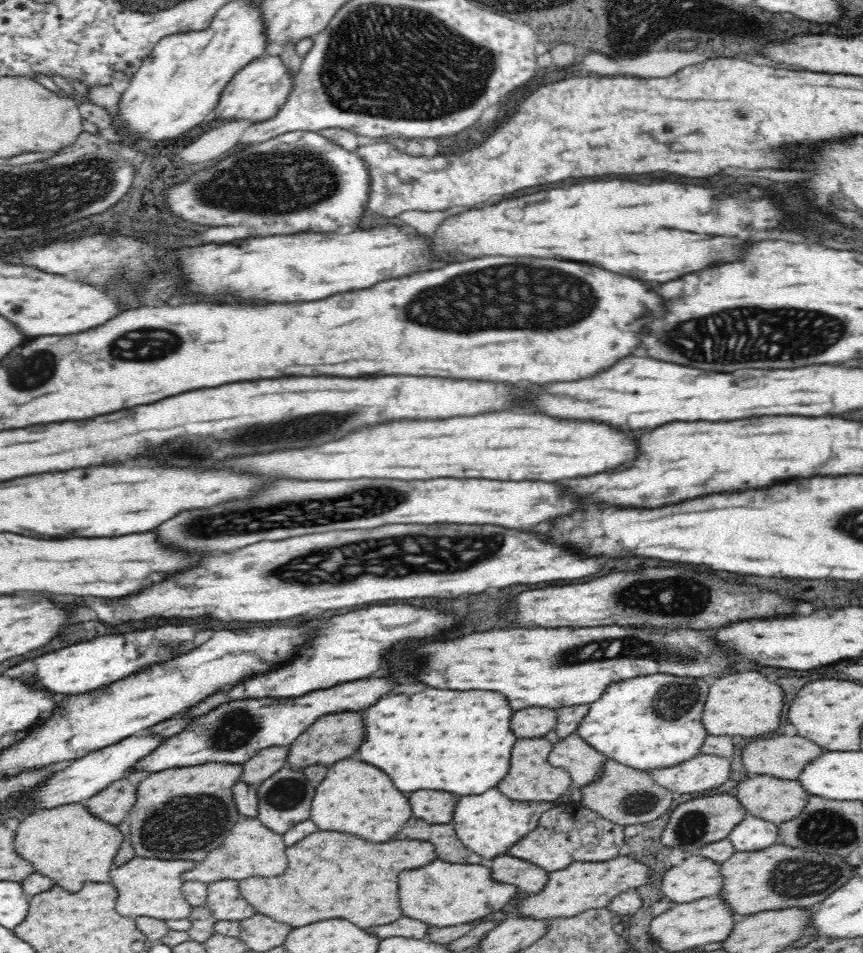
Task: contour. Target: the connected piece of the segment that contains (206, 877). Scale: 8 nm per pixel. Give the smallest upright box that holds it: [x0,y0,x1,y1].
[183,815,288,885]

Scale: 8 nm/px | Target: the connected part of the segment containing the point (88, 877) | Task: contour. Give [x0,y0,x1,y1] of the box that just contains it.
[14,803,125,893]

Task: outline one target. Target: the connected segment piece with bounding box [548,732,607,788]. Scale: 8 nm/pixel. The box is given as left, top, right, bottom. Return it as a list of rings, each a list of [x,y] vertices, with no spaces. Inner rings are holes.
[[[577,732],[553,744],[548,762],[558,769],[566,769],[579,788],[602,778],[607,758],[592,748]]]

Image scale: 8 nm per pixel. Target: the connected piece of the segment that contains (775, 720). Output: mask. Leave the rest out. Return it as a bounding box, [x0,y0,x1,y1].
[702,672,784,738]

